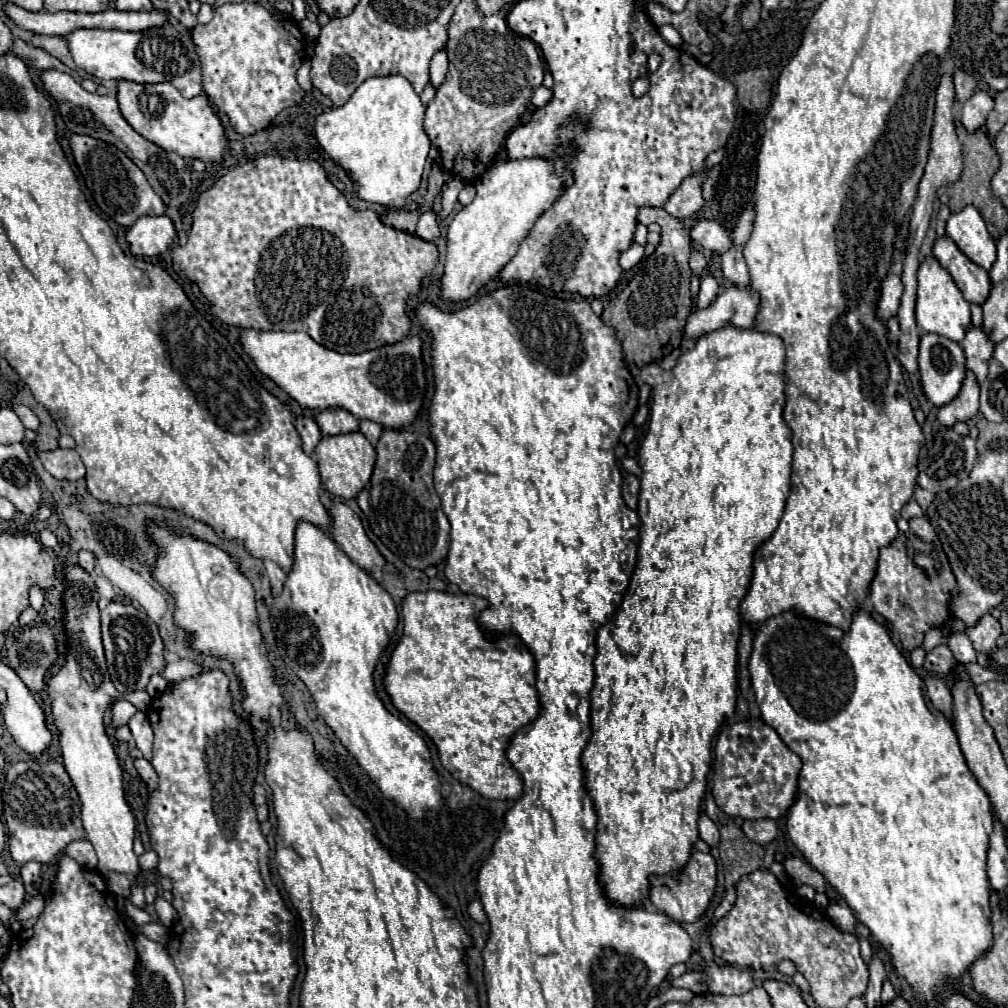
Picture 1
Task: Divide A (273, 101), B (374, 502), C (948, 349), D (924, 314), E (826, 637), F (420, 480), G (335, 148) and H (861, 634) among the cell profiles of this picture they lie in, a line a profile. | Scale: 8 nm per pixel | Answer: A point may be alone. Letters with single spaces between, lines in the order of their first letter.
A
B F
C
D
E H
G

